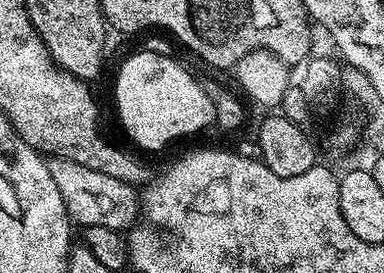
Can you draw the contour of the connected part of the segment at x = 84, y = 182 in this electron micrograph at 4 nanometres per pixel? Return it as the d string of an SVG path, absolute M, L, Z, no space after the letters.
M59 158L49 159L48 169L50 178L54 178L58 186L58 194L62 194L69 221L80 223L84 228L106 226L115 232L131 229L137 223L142 212L142 200L133 185L121 182L119 178L110 178L110 174L102 174L102 170L90 170L78 162Z

